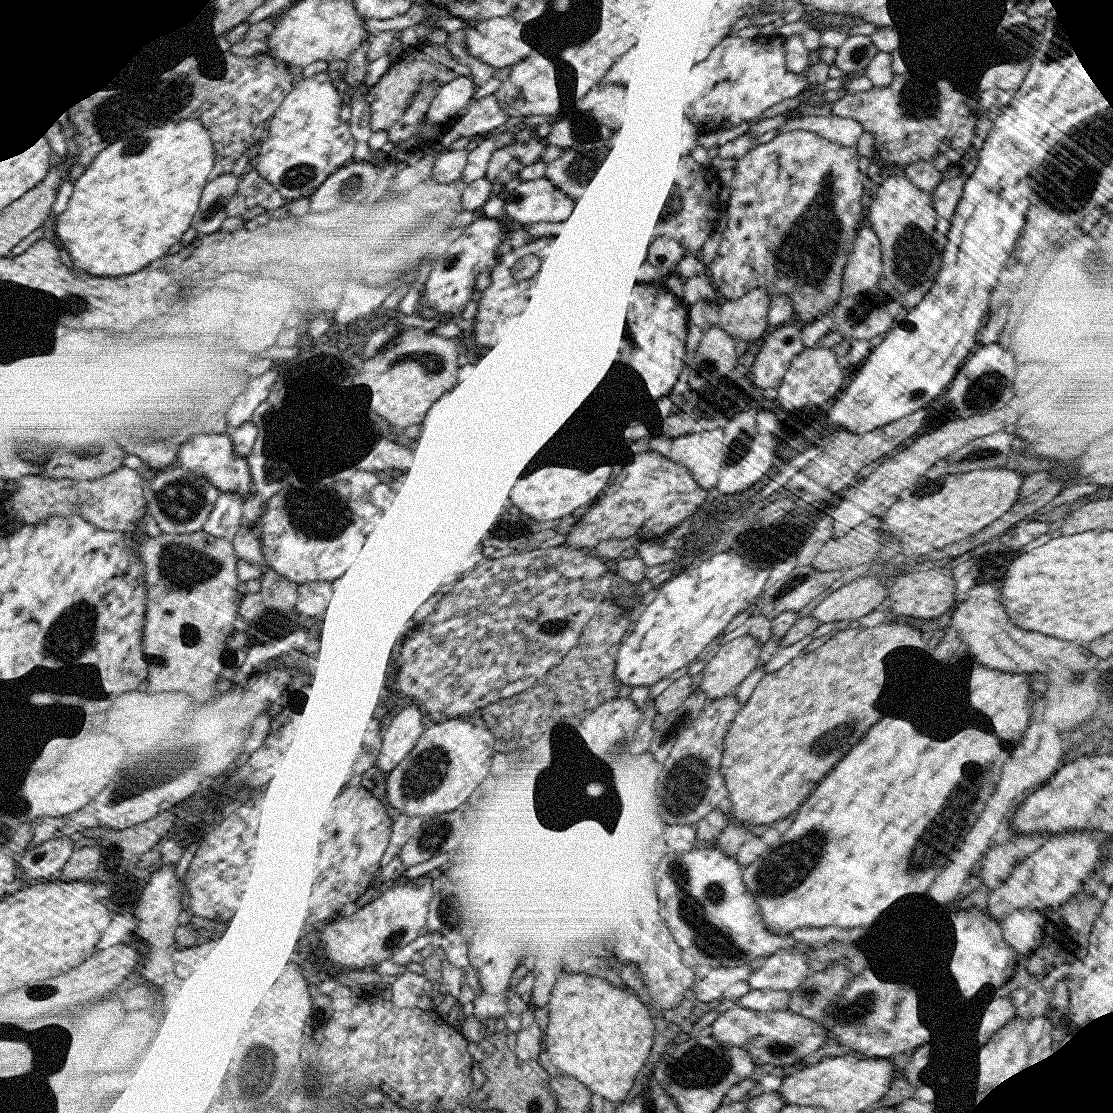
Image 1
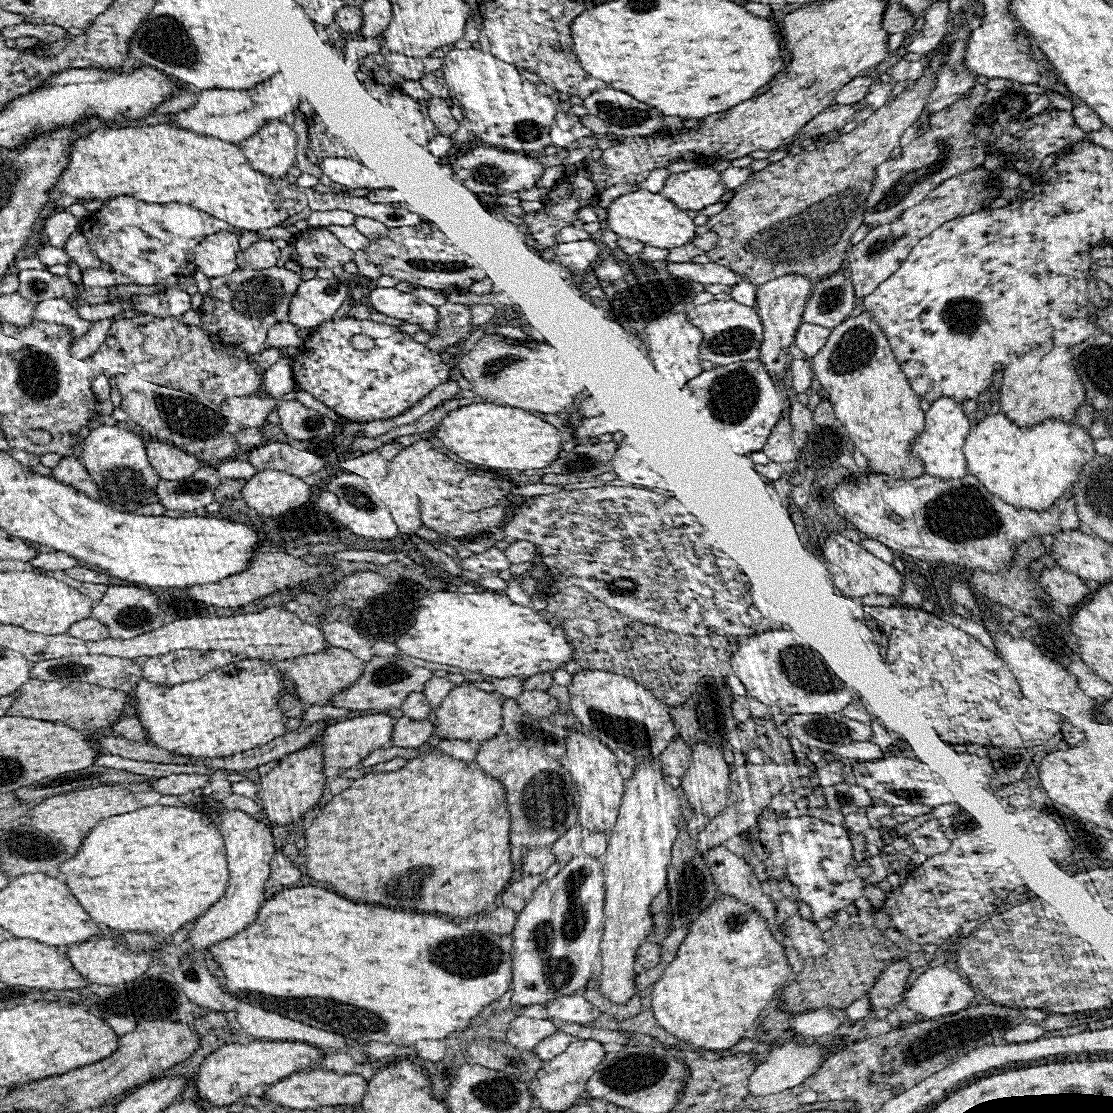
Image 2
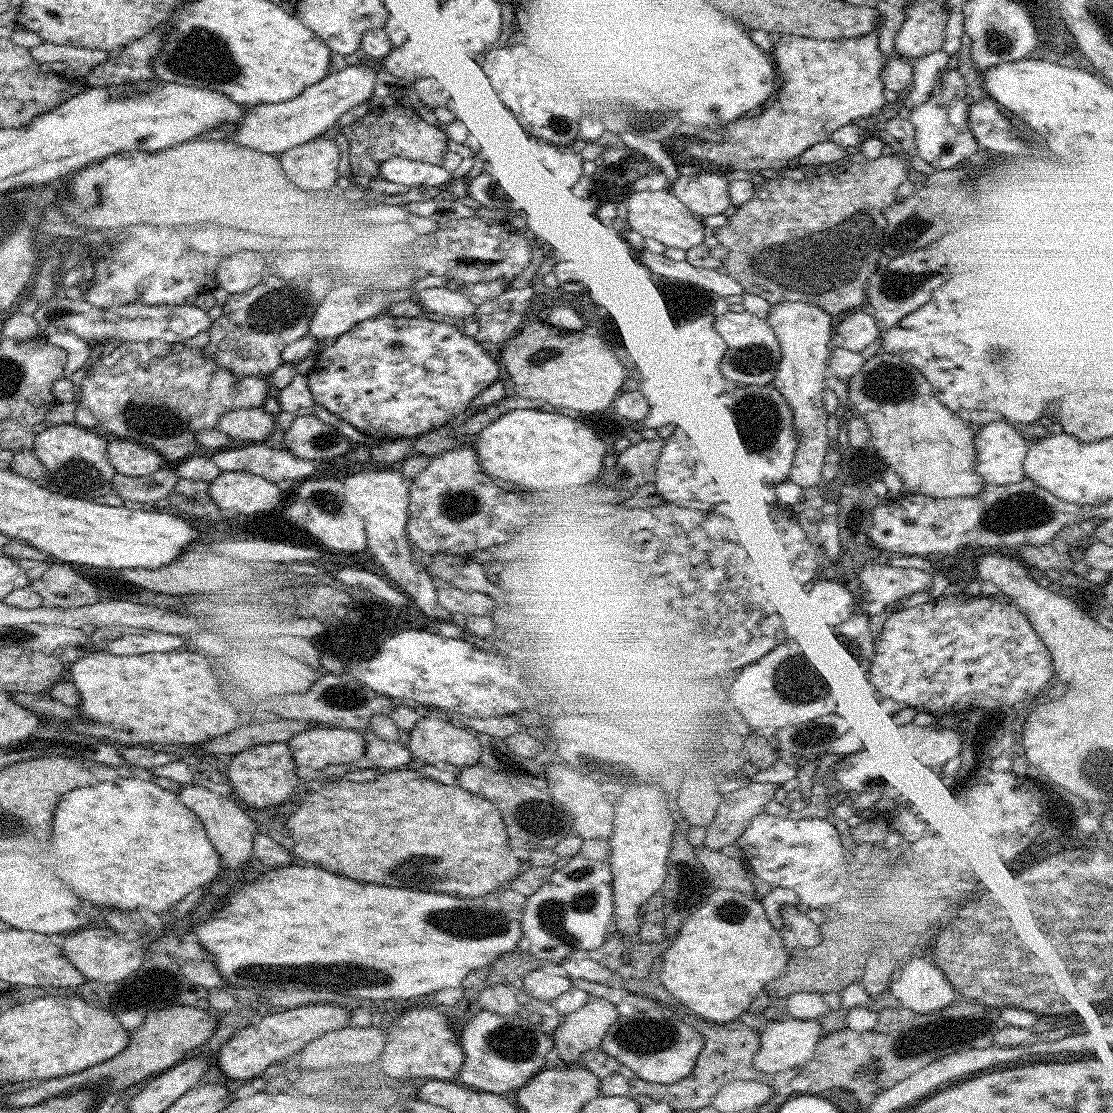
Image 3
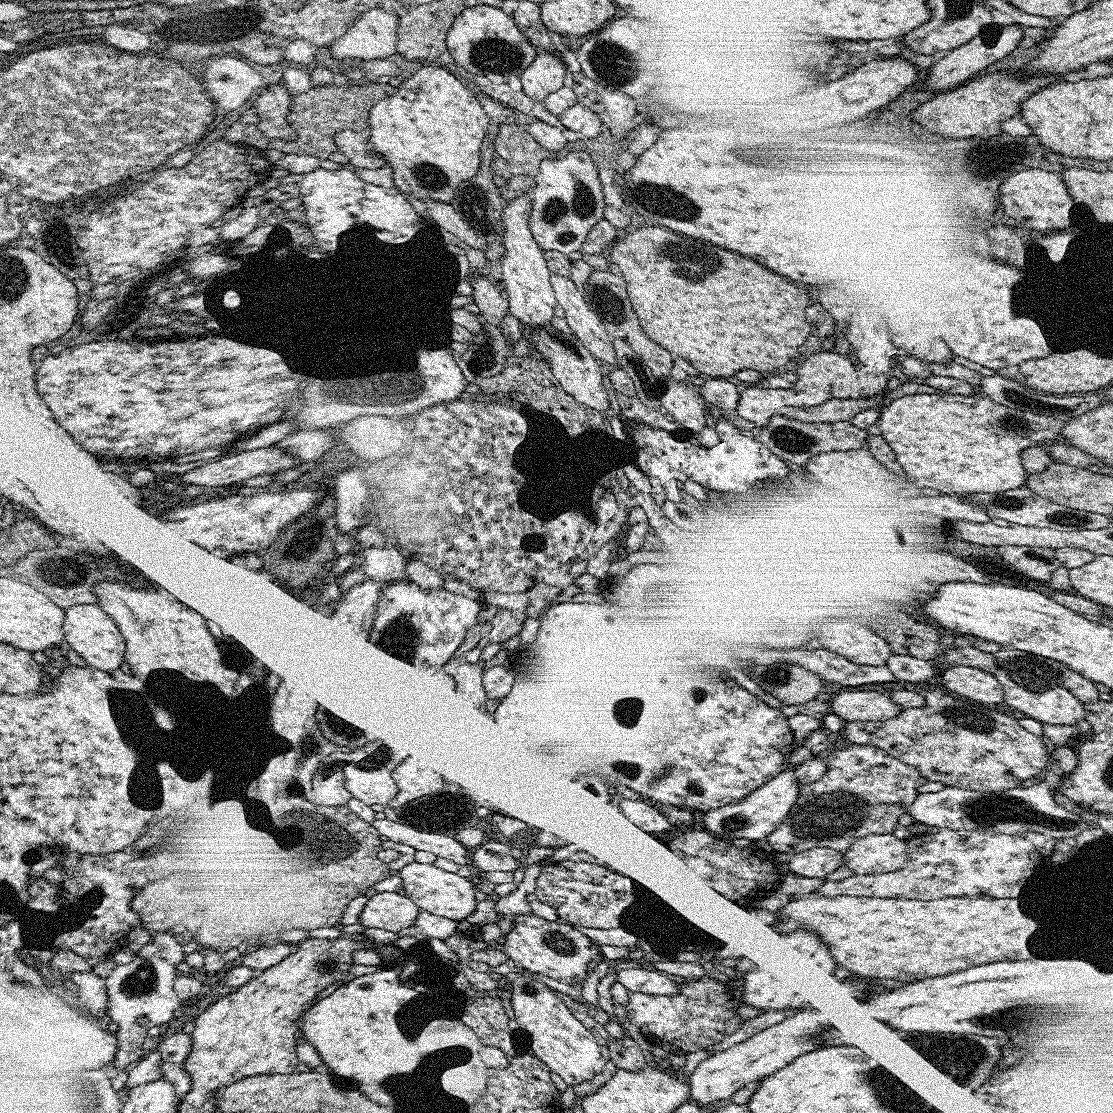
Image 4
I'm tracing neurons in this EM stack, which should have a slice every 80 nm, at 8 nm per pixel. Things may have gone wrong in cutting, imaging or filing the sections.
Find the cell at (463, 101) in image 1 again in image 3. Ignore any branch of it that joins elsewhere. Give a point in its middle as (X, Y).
(398, 171)

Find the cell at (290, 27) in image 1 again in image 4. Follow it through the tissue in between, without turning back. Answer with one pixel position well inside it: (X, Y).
(632, 1100)

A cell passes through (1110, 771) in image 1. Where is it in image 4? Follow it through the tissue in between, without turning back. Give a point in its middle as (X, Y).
(852, 97)

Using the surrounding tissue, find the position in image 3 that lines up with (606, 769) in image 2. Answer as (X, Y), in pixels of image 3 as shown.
(597, 804)

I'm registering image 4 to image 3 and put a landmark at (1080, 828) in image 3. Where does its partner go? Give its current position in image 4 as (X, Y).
(43, 216)

